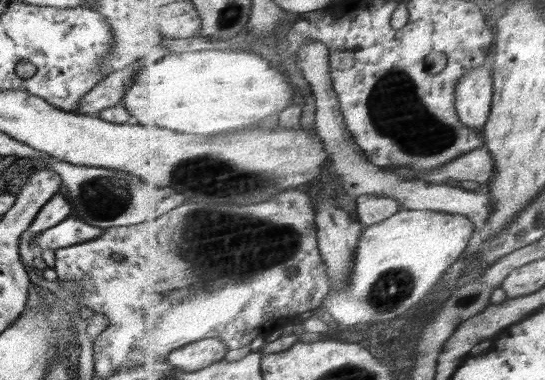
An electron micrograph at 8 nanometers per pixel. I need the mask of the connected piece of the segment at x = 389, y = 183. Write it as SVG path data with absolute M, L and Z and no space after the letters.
M310 41L297 50L297 66L311 83L313 95L316 97L318 134L325 143L325 149L330 153L333 164L331 170L343 181L347 193L356 197L370 193L385 194L397 198L405 210L445 211L467 215L476 223L478 230L483 229L490 221L497 204L487 186L480 191L471 191L460 186L425 181L424 178L405 180L399 176L396 168L388 169L375 165L367 157L347 125L339 96L334 90L330 55L331 48L326 43Z

